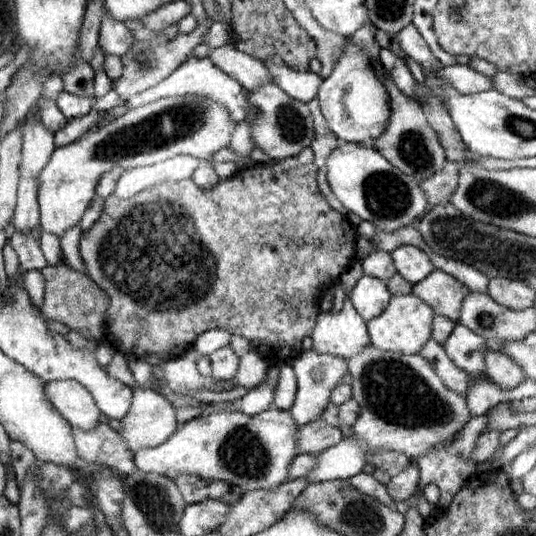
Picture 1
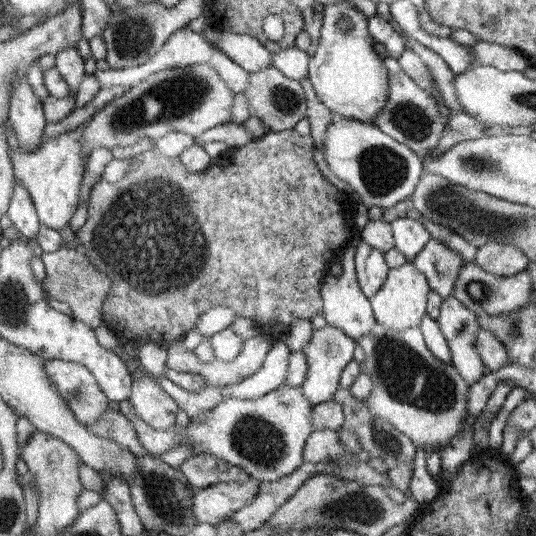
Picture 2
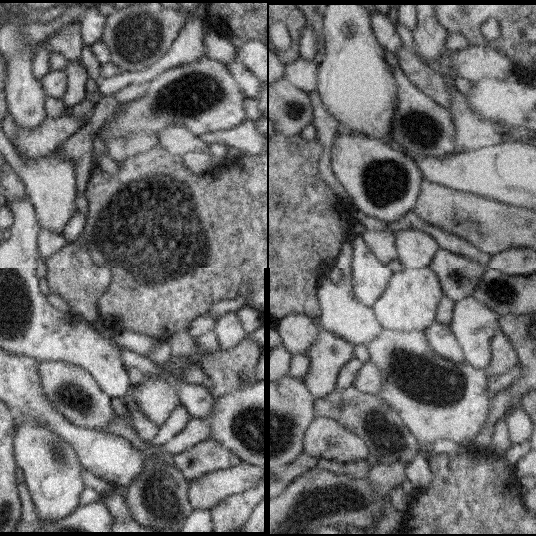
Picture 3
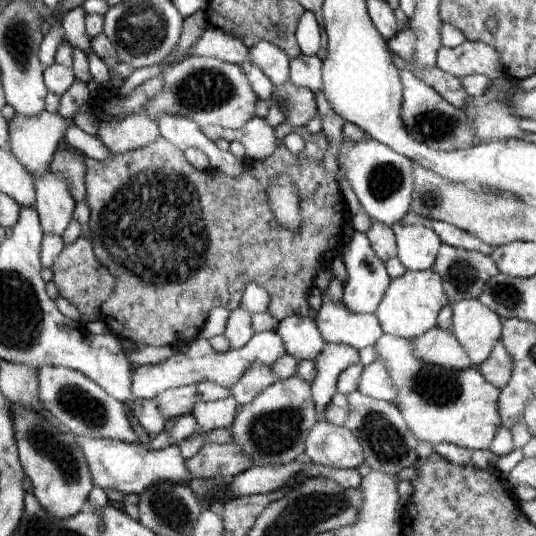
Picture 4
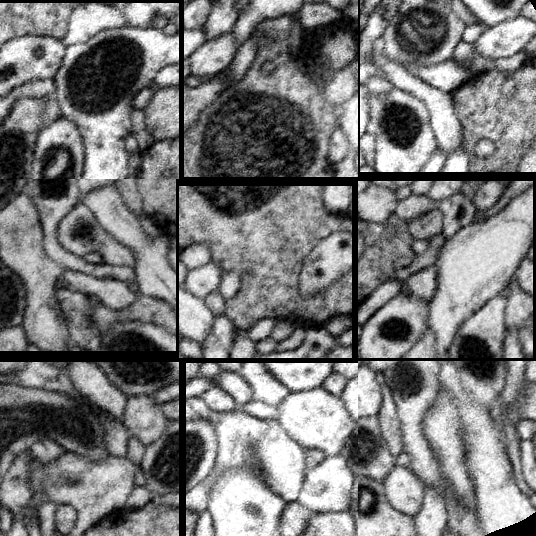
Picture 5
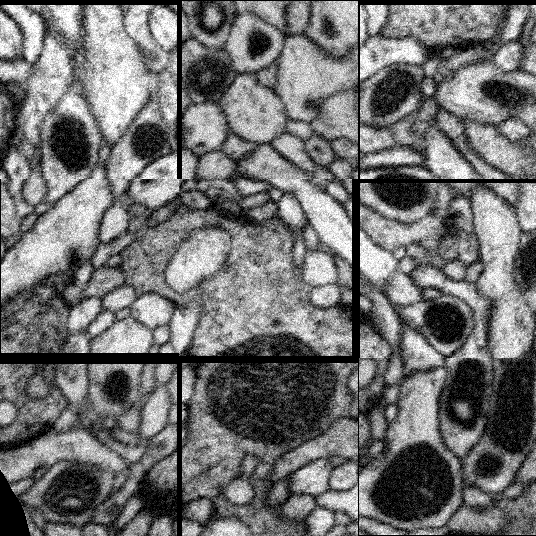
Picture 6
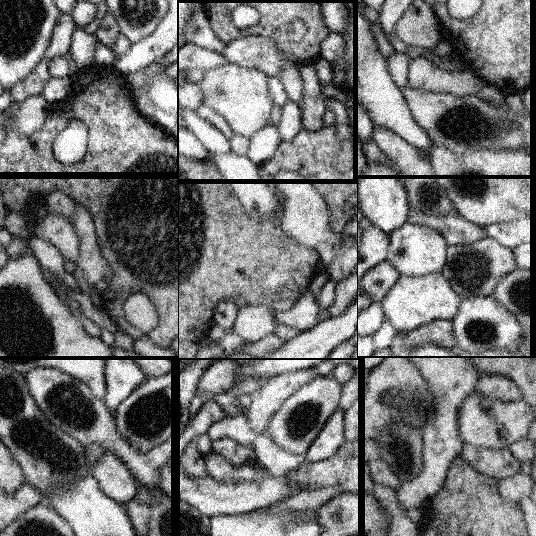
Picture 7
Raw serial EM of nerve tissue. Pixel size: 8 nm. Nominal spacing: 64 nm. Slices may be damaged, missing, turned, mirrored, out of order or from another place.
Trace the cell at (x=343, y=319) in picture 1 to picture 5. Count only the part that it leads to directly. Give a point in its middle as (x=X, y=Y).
(x=264, y=388)

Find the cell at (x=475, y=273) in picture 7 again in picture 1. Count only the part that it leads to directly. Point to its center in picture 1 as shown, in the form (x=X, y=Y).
(x=446, y=294)

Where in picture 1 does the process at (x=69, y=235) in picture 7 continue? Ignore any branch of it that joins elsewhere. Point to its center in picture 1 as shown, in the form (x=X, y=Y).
(x=197, y=126)

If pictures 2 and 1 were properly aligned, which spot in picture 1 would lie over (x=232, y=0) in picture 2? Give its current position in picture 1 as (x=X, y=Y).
(x=247, y=23)

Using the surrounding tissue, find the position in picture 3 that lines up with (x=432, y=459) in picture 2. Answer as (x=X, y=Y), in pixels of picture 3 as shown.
(x=433, y=449)

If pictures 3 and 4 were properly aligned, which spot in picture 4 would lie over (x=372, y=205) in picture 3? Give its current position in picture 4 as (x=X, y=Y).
(x=371, y=200)

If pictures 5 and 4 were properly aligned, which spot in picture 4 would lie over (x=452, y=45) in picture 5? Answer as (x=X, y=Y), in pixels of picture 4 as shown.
(x=168, y=3)

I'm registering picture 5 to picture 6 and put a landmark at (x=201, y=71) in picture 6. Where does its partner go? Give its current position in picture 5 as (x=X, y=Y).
(x=370, y=453)

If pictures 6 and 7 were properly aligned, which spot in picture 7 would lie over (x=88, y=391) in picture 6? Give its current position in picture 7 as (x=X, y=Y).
(x=221, y=63)

